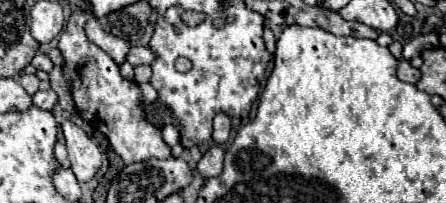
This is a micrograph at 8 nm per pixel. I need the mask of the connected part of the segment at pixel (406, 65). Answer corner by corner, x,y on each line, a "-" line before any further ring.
401,61
397,67
397,77
407,83
417,83
421,79
421,71
415,69
409,61

